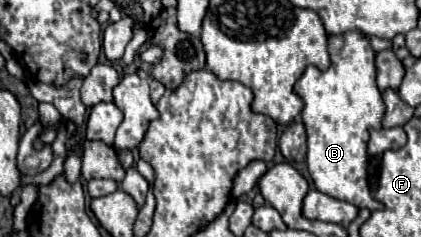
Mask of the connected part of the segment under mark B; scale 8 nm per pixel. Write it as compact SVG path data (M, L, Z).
M361 31L329 35L327 41L331 55L329 69L319 71L315 65L309 65L293 87L303 99L301 119L307 131L309 175L317 191L353 203L359 209L377 211L383 205L371 197L367 185L369 129L379 129L385 115L385 101L375 83L375 51L369 37Z

